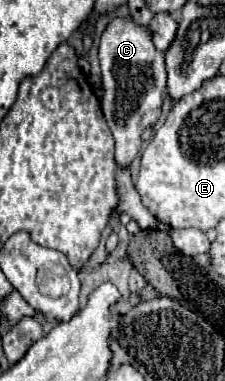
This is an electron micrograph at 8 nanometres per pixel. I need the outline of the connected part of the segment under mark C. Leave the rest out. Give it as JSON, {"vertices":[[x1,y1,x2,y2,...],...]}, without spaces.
{"vertices":[[115,18,103,32,101,36,101,46,99,46,99,62,101,62,101,72,103,72,103,98,101,98,101,108,105,114,105,120,115,136,115,162,117,162,117,194,119,194,119,212,129,214,133,220,139,222,141,228,155,228,157,218,143,206,139,192,135,190,131,182,131,162,139,154,141,148,141,134,147,126,153,126,159,116,161,116,161,104,165,100,165,82,167,82,167,70,165,70,165,60,163,52,159,52,153,42,151,34,145,26,135,24,133,20,123,20]]}

